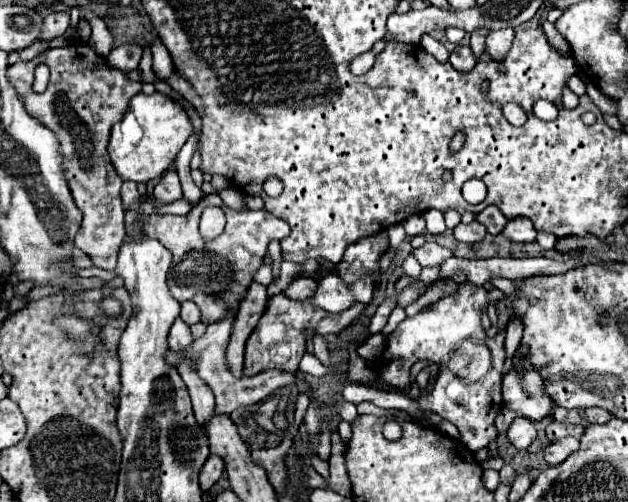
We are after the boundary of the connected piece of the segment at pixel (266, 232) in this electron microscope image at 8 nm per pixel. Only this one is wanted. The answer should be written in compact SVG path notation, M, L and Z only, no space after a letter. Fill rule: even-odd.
M210 194L184 216L142 216L142 232L148 238L162 242L174 254L168 270L168 288L176 300L192 300L202 312L202 322L216 322L216 308L230 308L240 304L252 282L252 276L262 266L270 240L282 240L290 234L284 220L274 218L266 210L230 210L218 194ZM206 206L220 206L226 214L226 228L214 240L204 240L198 232L200 212Z

